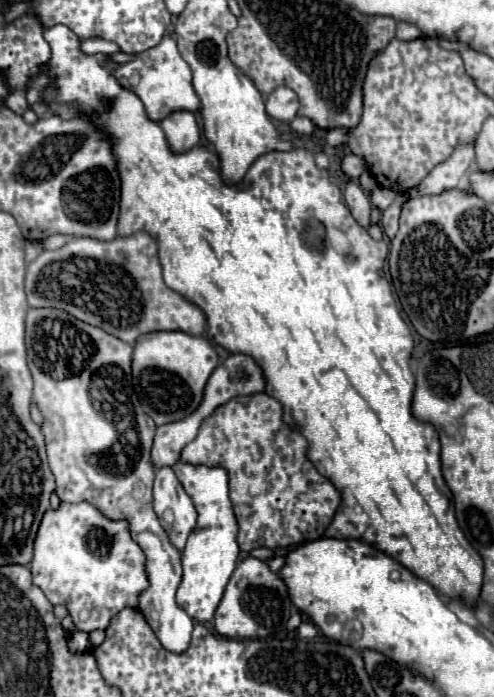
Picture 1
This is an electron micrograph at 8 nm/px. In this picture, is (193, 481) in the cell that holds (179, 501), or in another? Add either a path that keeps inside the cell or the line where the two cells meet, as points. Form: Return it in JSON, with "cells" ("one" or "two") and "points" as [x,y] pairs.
{"cells":"two","points":[[172,466],[176,477],[184,486],[186,493],[192,498],[194,507],[198,512],[196,526],[192,529],[184,550],[181,552]]}

